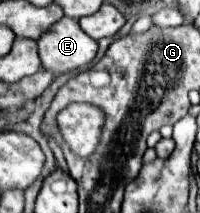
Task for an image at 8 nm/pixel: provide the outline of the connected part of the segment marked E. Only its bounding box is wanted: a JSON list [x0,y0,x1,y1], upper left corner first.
[37,16,97,76]

